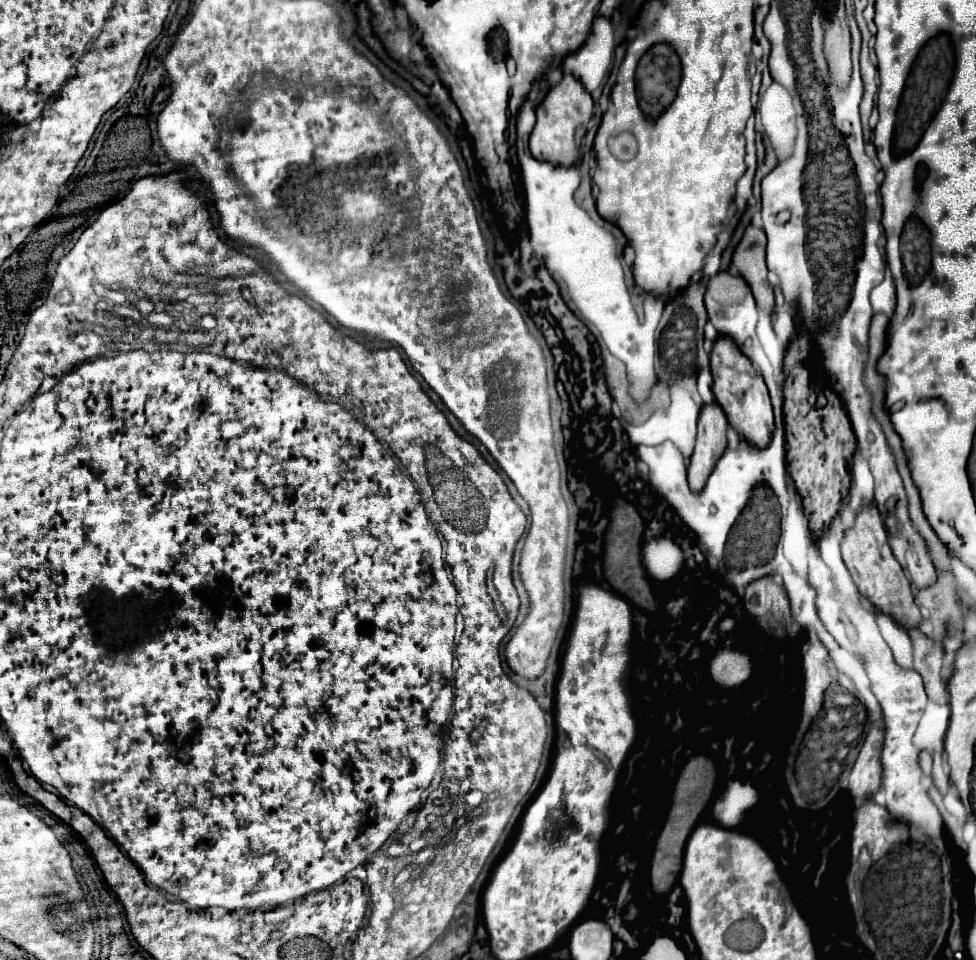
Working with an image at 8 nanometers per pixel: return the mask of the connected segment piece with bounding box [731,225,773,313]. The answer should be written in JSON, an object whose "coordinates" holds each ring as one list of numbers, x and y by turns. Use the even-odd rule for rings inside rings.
{"coordinates":[[749,225,733,251,733,265,745,277,747,285,753,291,757,305,771,313,773,311,773,287,767,281,765,265,765,233,755,225]]}

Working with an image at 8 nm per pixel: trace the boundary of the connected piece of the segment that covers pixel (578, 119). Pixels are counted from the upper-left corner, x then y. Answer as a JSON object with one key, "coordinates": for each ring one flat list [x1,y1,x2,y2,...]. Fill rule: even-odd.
{"coordinates":[[565,73,557,85,549,89,543,103,537,107,537,123,529,137,531,155,541,161,551,161,555,165,573,165,577,161,577,149,587,131,587,121,593,115,593,99,583,83]]}

